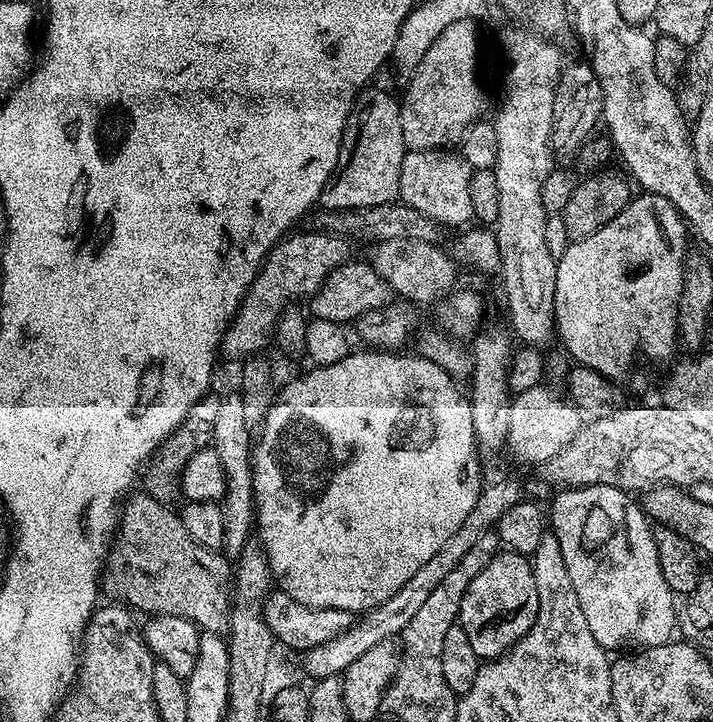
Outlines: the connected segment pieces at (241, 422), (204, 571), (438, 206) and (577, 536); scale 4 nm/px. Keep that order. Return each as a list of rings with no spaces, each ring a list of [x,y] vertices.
[[[239,393],[224,396],[220,401],[218,415],[210,435],[212,447],[222,461],[227,490],[222,507],[224,509],[224,541],[225,549],[231,555],[239,555],[248,541],[248,531],[253,531],[255,519],[255,496],[253,494],[252,476],[252,437],[250,438],[249,419],[245,414],[245,406]]]
[[[140,490],[123,501],[106,572],[112,575],[114,583],[128,584],[129,594],[136,596],[131,604],[133,609],[186,618],[204,632],[224,634],[230,628],[228,588],[230,592],[234,568],[228,565],[227,555],[220,555],[224,554],[203,548],[190,538],[190,530],[181,522],[179,511]]]
[[[452,150],[405,151],[400,171],[399,199],[441,226],[464,224],[473,219],[470,206],[473,171],[463,156]]]
[[[590,484],[587,486],[568,486],[552,500],[552,512],[550,508],[550,528],[558,538],[562,546],[562,558],[566,562],[566,570],[570,570],[570,582],[574,582],[574,594],[578,594],[578,602],[582,606],[582,614],[586,614],[586,622],[590,622],[590,634],[600,643],[601,648],[613,650],[639,650],[642,648],[653,648],[669,643],[673,639],[674,629],[678,624],[678,608],[672,599],[674,593],[669,588],[666,578],[662,578],[662,566],[658,566],[658,550],[654,546],[652,537],[653,525],[650,523],[648,516],[641,508],[641,505],[631,500],[627,491],[619,488],[612,488],[608,484]]]

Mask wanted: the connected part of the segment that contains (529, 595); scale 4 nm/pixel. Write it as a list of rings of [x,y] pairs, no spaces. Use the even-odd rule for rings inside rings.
[[[501,550],[478,578],[466,586],[466,595],[462,598],[458,627],[466,630],[470,646],[481,661],[496,660],[509,652],[523,636],[534,626],[538,610],[538,590],[532,573],[532,561],[529,557]]]

